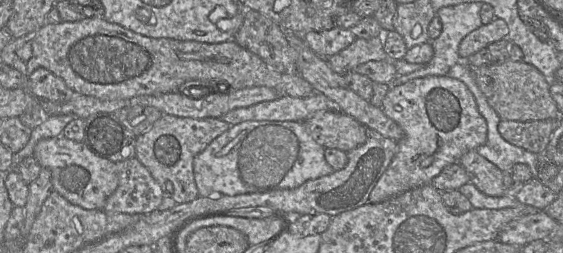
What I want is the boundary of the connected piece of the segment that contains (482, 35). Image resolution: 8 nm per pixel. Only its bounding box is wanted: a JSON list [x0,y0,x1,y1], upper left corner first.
[458,17,509,61]

